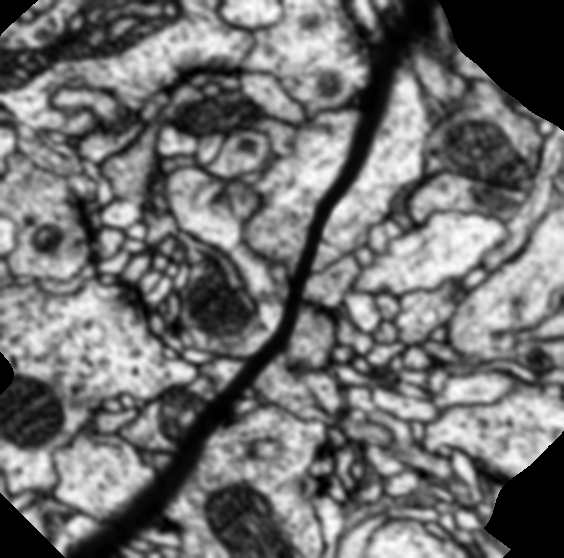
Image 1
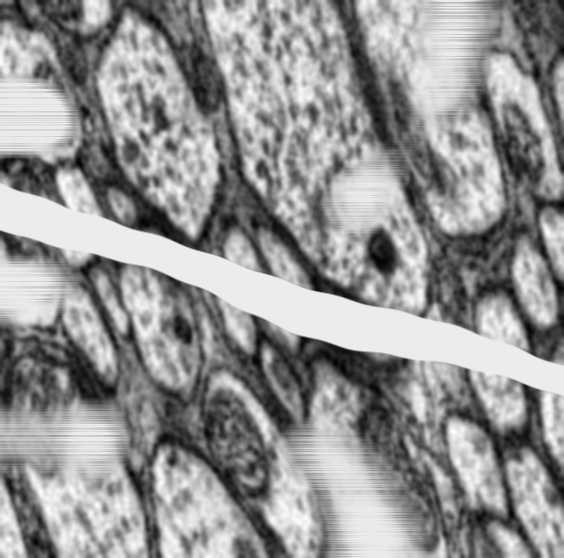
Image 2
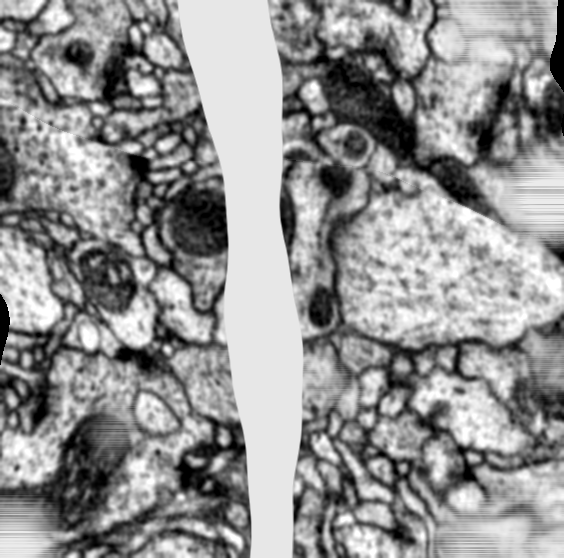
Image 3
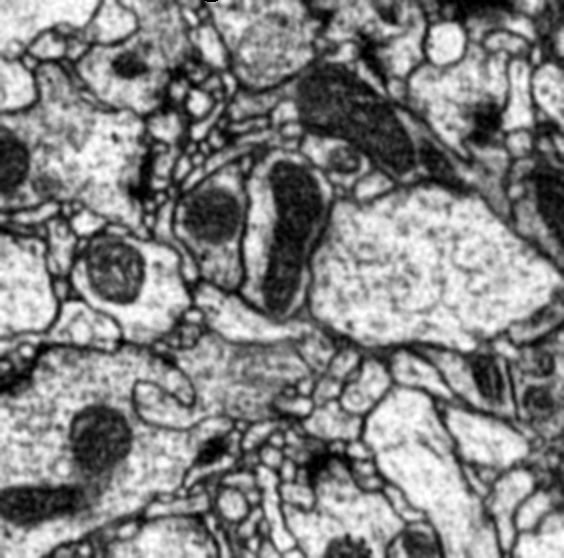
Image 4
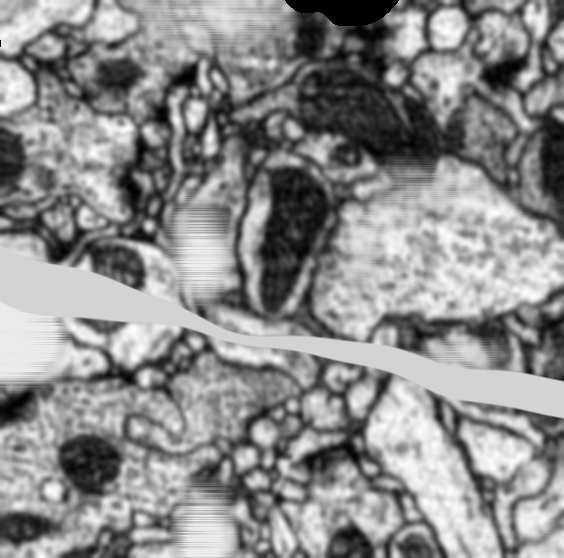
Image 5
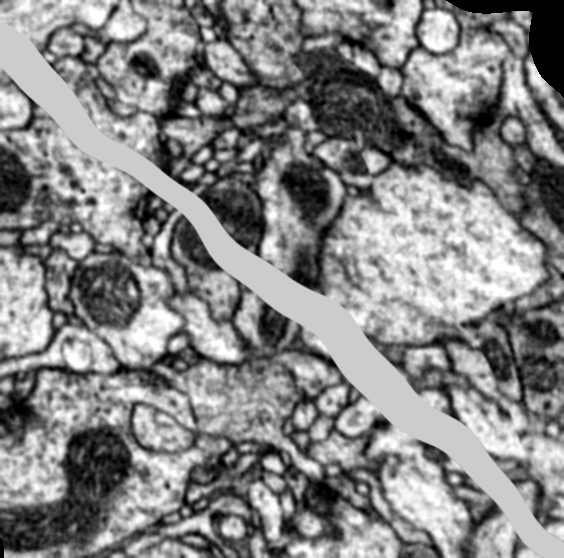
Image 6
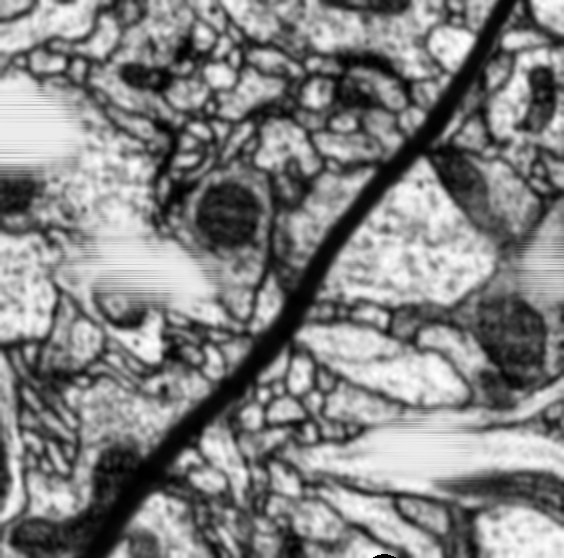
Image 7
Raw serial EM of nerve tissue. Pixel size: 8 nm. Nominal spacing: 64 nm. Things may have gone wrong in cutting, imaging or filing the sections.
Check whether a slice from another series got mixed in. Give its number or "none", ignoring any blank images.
2

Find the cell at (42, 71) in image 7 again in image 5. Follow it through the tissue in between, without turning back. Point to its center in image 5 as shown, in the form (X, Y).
(49, 47)

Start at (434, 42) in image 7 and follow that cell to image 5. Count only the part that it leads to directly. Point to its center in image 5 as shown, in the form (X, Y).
(449, 26)

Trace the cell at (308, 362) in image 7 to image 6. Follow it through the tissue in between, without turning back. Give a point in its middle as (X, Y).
(331, 403)

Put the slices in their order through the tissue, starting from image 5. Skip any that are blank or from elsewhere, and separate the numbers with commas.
5, 4, 6, 3, 1, 7

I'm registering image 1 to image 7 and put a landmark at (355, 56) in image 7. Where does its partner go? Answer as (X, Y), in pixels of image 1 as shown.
(172, 79)

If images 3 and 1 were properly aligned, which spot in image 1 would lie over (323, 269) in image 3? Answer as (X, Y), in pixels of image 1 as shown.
(277, 271)

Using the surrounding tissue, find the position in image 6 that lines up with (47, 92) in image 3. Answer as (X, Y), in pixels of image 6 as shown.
(112, 98)

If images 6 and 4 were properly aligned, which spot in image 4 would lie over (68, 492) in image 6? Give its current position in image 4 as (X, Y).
(70, 469)

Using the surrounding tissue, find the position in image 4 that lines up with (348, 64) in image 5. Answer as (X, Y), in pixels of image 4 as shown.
(350, 69)

